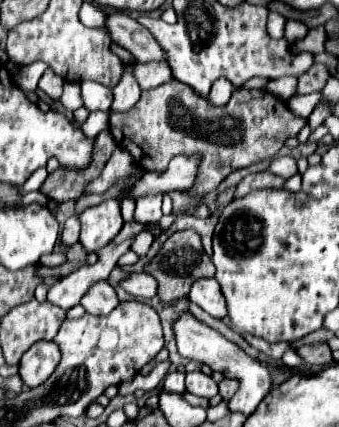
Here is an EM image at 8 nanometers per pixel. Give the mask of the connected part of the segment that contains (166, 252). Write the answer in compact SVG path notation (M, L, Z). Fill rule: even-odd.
M184 230L184 232L174 232L164 242L160 254L146 266L146 272L158 280L158 296L164 302L170 302L176 298L184 298L194 280L198 280L202 276L214 276L214 264L206 256L206 252L200 244L200 236L194 230ZM186 260L188 260L188 266L186 266ZM182 262L184 262L184 266L182 266Z

